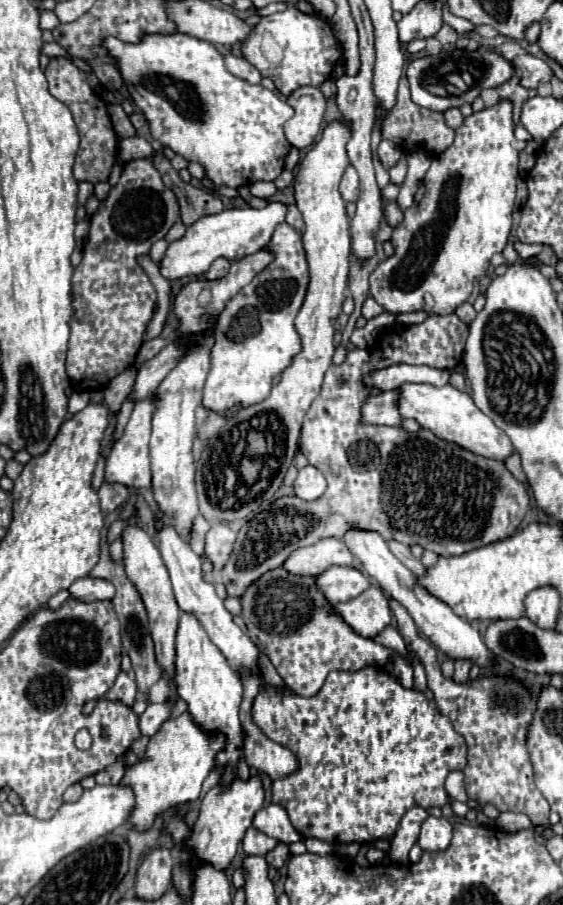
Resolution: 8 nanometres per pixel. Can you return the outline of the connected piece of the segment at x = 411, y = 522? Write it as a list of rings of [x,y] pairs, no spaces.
[[[455,314],[429,316],[425,322],[407,326],[405,330],[383,332],[379,336],[379,344],[367,350],[355,348],[347,352],[347,358],[341,366],[333,364],[325,372],[323,388],[319,396],[313,400],[301,428],[301,452],[313,466],[317,466],[325,474],[329,488],[315,502],[287,502],[285,498],[279,498],[273,502],[269,512],[257,514],[247,524],[247,532],[243,534],[245,538],[241,538],[241,542],[237,538],[233,554],[221,572],[229,596],[239,598],[249,588],[249,584],[259,580],[265,572],[279,568],[293,550],[301,546],[311,546],[329,536],[343,538],[345,528],[349,528],[349,524],[357,524],[357,528],[373,528],[385,540],[395,538],[397,542],[403,542],[407,546],[419,544],[443,556],[465,554],[515,534],[529,508],[529,496],[525,486],[513,478],[513,474],[505,468],[503,462],[467,452],[461,446],[437,438],[429,430],[419,430],[417,434],[409,434],[403,428],[359,424],[363,400],[369,394],[379,394],[379,390],[369,390],[363,386],[363,376],[367,372],[399,362],[453,370],[463,360],[467,334],[469,334],[469,326],[461,322]]]

